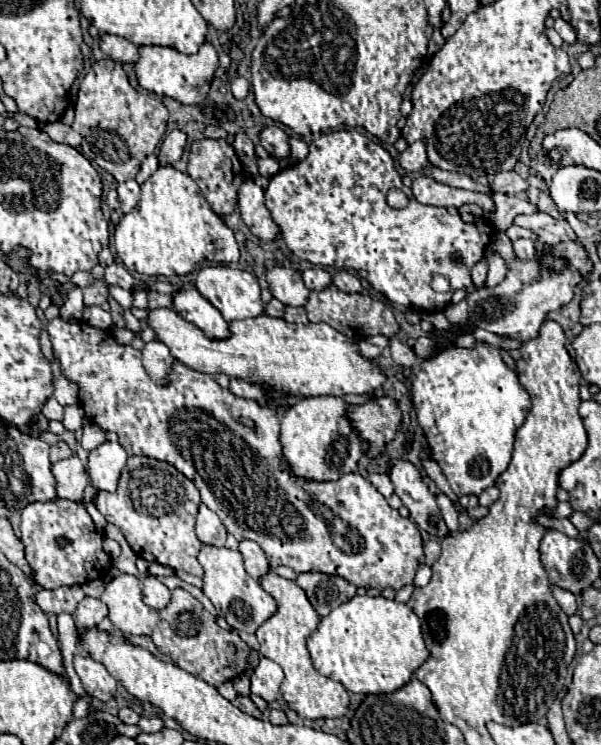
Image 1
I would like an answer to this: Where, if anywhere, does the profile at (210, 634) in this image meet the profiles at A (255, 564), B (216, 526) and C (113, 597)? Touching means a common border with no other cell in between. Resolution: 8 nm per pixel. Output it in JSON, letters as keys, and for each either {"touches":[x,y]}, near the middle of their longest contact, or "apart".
{"A":"apart","B":"apart","C":{"touches":[159,620]}}

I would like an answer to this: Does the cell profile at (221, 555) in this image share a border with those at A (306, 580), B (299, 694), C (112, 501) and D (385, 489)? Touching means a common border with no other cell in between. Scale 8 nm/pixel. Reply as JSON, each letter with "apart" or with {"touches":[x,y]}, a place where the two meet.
{"A":"apart","B":{"touches":[272,598]},"C":{"touches":[200,562]},"D":"apart"}

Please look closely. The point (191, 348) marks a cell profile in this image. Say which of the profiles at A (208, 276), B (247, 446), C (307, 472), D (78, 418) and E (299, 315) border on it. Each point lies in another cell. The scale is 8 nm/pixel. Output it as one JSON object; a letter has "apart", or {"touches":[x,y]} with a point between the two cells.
{"A":{"touches":[247,318]},"B":{"touches":[194,369]},"C":{"touches":[321,395]},"D":"apart","E":{"touches":[295,322]}}

